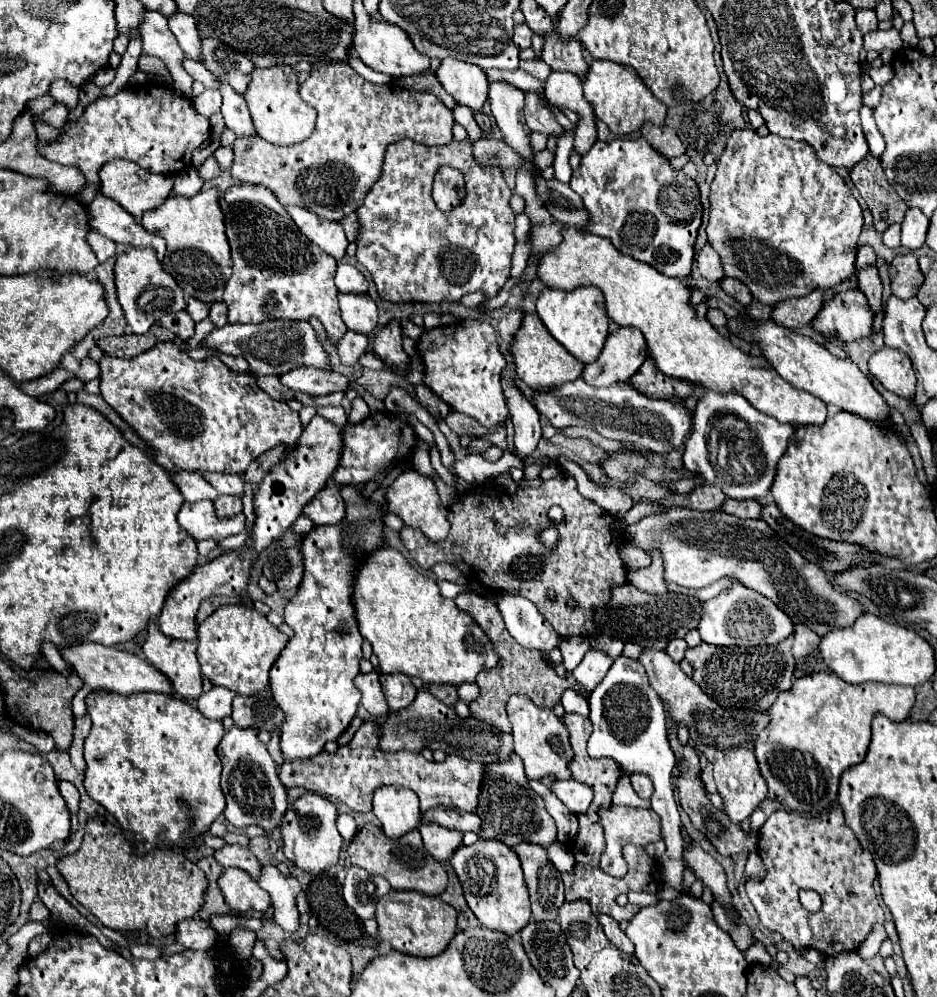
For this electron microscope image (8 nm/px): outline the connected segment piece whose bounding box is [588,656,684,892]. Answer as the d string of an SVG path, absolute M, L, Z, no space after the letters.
M618 656L604 676L604 680L596 686L596 690L590 696L590 722L594 726L594 732L588 740L588 752L594 758L612 758L618 762L618 766L630 774L630 772L644 772L650 776L654 784L652 794L652 810L660 816L662 836L666 842L666 852L660 858L660 870L668 886L682 892L682 860L678 856L682 854L682 836L680 836L680 816L676 808L676 800L672 796L672 780L670 772L676 766L676 754L670 748L668 730L666 730L666 714L660 696L650 686L648 676L640 660Z

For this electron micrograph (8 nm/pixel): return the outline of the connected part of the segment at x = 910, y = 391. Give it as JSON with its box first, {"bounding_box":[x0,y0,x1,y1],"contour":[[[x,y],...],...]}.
{"bounding_box":[870,348,916,398],"contour":[[[882,348],[870,358],[870,374],[874,374],[882,386],[902,398],[912,398],[916,392],[916,374],[910,358],[892,348]]]}

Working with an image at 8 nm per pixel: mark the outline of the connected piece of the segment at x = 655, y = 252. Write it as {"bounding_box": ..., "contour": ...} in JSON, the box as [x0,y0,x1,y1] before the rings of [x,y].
{"bounding_box":[570,140,702,278],"contour":[[[598,140],[582,156],[582,164],[578,170],[574,170],[570,186],[576,194],[580,194],[586,210],[590,212],[590,232],[606,236],[618,250],[632,256],[634,260],[650,264],[664,276],[686,278],[690,274],[694,262],[696,232],[702,224],[700,192],[692,178],[684,176],[682,170],[674,170],[662,154],[650,148],[646,140]]]}

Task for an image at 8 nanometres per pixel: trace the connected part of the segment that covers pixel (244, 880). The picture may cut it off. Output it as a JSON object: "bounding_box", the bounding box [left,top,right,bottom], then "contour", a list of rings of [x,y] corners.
{"bounding_box":[218,868,270,912],"contour":[[[228,868],[222,872],[218,886],[224,894],[226,904],[236,912],[260,910],[266,912],[270,908],[270,896],[264,892],[258,882],[240,868]]]}

